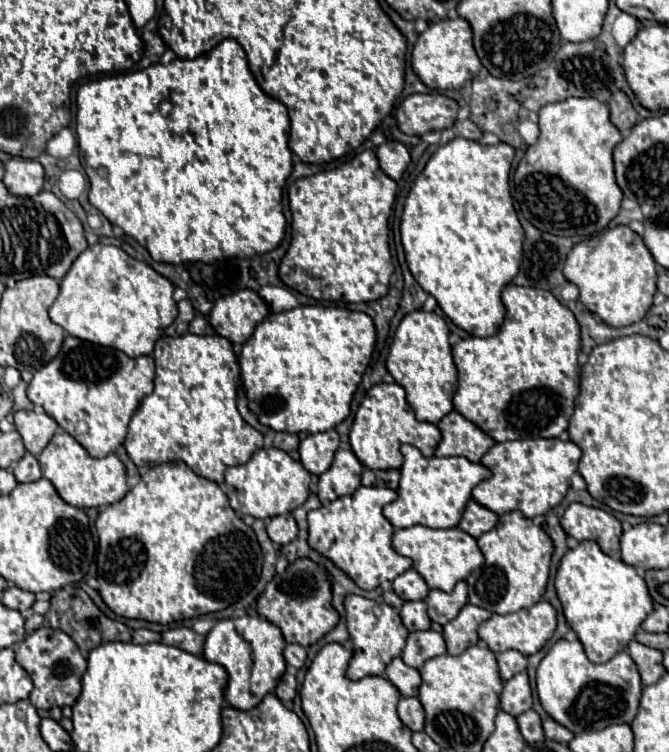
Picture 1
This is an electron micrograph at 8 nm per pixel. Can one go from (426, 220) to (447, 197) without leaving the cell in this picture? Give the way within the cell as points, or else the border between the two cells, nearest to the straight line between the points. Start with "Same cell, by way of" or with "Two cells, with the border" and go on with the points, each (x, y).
Same cell, by way of (448, 219)

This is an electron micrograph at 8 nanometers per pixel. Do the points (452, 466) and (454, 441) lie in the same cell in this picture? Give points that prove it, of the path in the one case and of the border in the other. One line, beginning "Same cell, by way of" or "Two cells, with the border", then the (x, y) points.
Two cells, with the border (434, 456), (440, 458), (459, 456), (465, 457), (465, 459), (468, 459), (473, 463), (481, 462)

